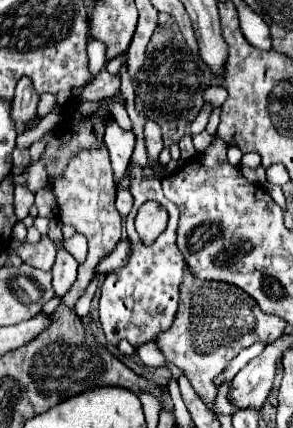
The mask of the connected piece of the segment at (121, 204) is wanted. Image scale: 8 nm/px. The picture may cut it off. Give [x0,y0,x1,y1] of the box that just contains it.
[115,189,133,217]

